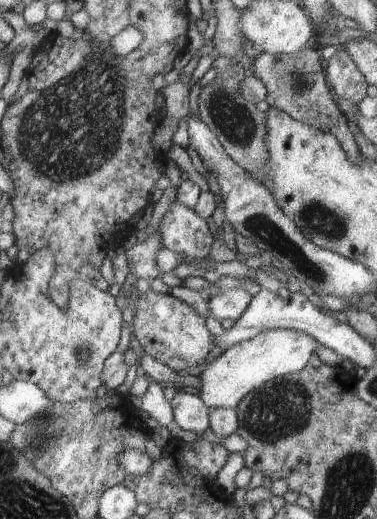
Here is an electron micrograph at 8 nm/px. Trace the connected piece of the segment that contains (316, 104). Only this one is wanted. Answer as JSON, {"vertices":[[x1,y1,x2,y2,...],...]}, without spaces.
{"vertices":[[313,43,294,54,259,54,251,65,251,72,267,85,266,101,271,107,283,110,293,119,307,123,315,129,334,133,347,152,347,159,351,163,357,163,361,159,361,149,354,130,333,97,333,90,327,83,327,75,325,75,323,63,321,63,321,55,319,55,319,51,313,49]]}

